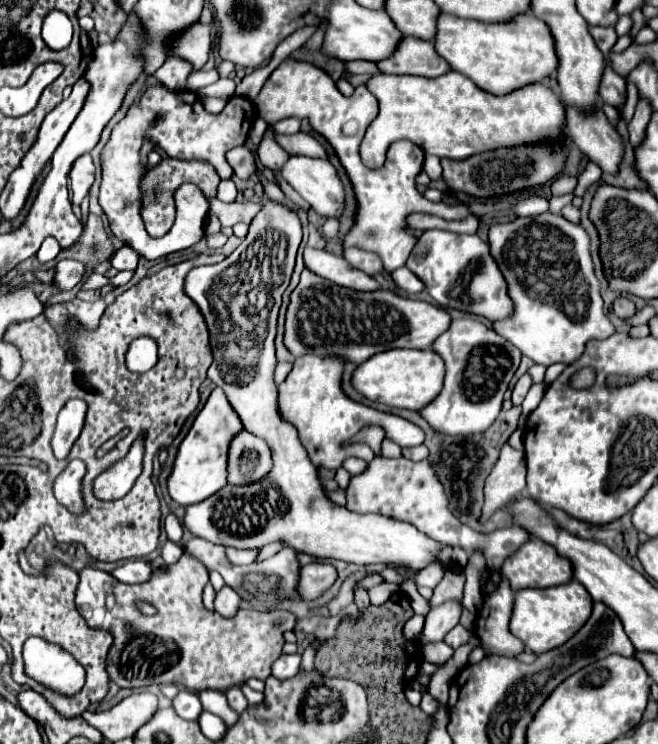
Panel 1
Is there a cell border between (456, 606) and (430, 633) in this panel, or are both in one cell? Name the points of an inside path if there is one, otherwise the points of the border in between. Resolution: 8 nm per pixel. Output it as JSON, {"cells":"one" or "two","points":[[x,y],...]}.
{"cells":"one","points":[[436,621]]}

